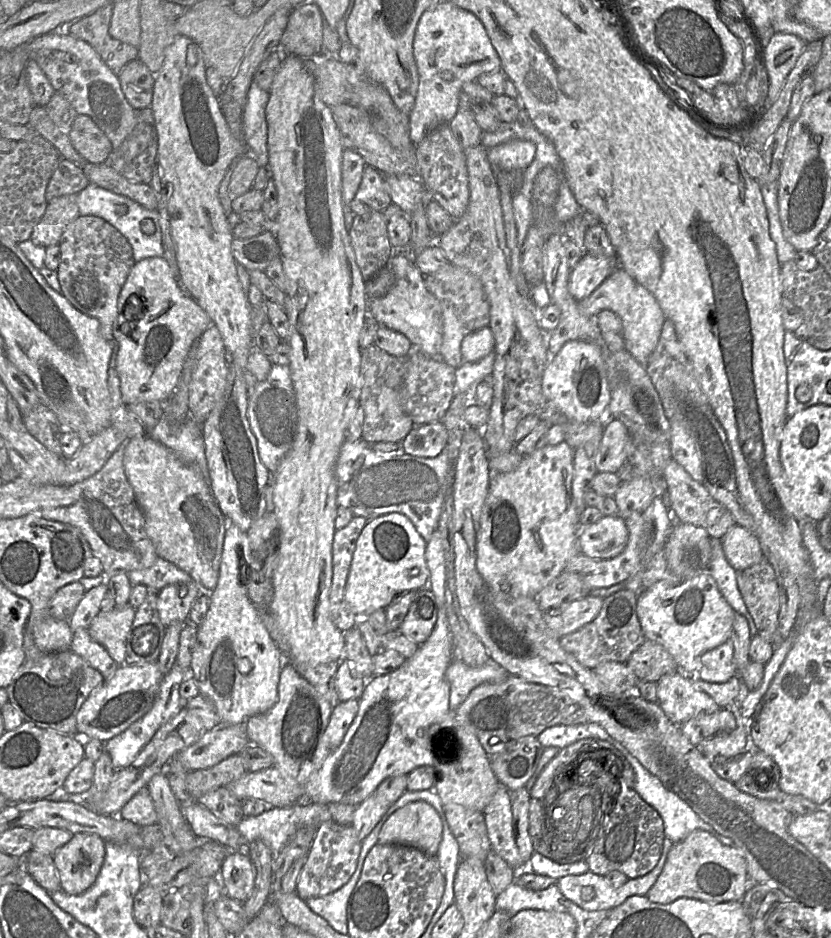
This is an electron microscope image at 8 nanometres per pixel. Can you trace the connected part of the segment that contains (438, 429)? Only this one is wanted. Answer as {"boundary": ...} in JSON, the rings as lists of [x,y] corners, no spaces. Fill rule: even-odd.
{"boundary":[[[442,421],[424,425],[413,425],[410,432],[401,441],[401,447],[406,454],[433,458],[446,447],[448,432]]]}

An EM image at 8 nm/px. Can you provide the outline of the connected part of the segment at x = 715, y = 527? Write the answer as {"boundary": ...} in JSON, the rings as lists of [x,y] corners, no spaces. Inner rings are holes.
{"boundary":[[[671,459],[666,465],[662,476],[665,480],[666,499],[672,514],[677,518],[676,522],[701,527],[707,531],[711,539],[722,538],[726,532],[735,525],[735,521],[727,508],[714,500],[703,484],[692,479],[684,468],[674,459]]]}

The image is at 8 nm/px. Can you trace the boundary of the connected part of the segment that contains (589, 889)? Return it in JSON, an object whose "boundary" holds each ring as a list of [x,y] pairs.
{"boundary":[[[664,838],[662,844],[662,850],[660,858],[655,867],[647,874],[637,877],[628,878],[628,880],[621,886],[613,886],[607,882],[604,876],[595,874],[591,871],[587,871],[579,875],[567,875],[558,879],[555,884],[559,887],[561,893],[569,900],[574,902],[580,908],[587,911],[598,911],[598,910],[611,910],[616,906],[620,905],[623,901],[633,895],[646,895],[649,889],[656,882],[660,875],[664,864],[667,859],[667,855],[674,845],[668,838]]]}

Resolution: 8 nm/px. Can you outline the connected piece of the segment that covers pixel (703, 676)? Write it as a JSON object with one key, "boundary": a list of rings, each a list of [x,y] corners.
{"boundary":[[[730,638],[722,645],[708,650],[701,656],[701,667],[696,677],[706,682],[724,683],[737,676],[733,654]]]}

